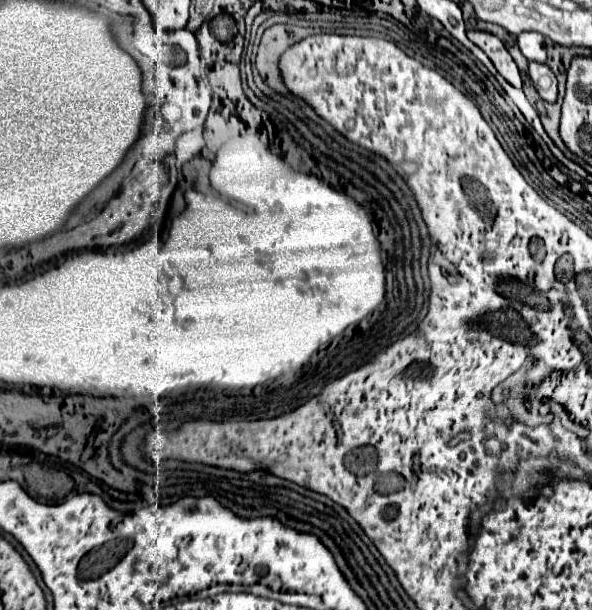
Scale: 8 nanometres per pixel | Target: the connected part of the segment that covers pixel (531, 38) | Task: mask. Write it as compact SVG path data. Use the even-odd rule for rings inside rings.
M521 33L517 35L517 45L529 61L545 63L547 53L545 53L545 39L541 33Z

